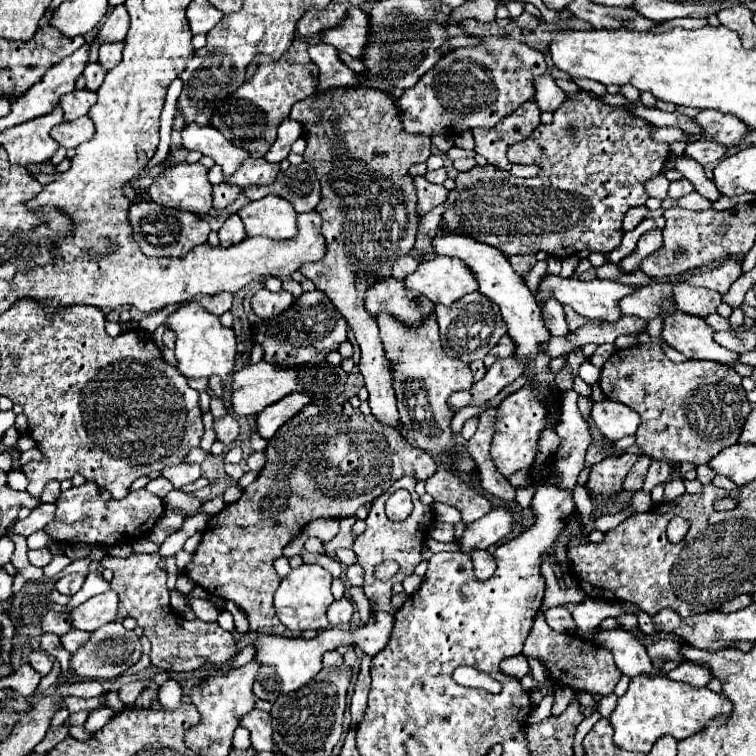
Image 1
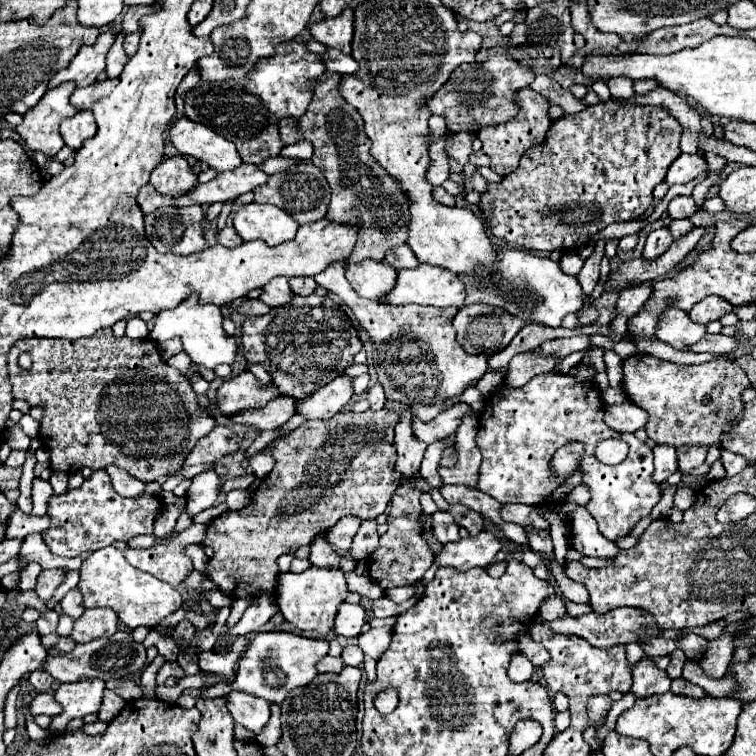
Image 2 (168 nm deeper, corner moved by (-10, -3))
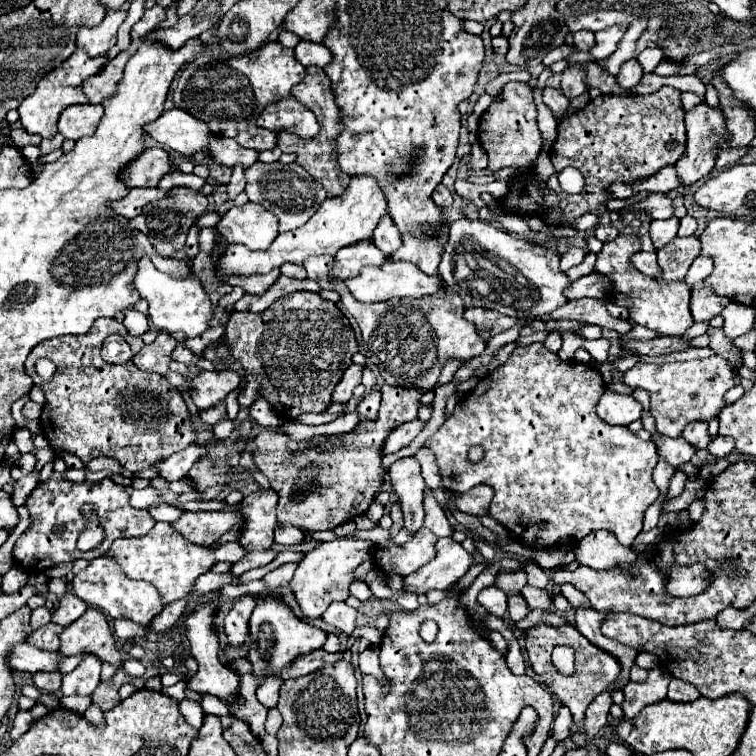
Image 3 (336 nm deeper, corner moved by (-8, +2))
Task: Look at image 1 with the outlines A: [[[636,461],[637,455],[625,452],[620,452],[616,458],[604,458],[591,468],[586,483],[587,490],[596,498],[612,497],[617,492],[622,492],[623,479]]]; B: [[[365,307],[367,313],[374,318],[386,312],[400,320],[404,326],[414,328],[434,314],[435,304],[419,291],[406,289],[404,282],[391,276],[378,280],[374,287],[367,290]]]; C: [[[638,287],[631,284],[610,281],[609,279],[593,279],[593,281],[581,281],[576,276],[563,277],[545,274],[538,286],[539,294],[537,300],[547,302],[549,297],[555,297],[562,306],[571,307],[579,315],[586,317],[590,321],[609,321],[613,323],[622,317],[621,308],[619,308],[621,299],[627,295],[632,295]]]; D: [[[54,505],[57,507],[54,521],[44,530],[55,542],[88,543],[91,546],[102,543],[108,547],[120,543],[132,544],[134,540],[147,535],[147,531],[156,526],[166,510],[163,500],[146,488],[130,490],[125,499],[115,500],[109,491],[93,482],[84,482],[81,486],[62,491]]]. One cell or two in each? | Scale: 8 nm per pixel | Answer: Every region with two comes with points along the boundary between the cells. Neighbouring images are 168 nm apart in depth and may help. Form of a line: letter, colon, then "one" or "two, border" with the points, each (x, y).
A: one
B: one
C: one
D: one

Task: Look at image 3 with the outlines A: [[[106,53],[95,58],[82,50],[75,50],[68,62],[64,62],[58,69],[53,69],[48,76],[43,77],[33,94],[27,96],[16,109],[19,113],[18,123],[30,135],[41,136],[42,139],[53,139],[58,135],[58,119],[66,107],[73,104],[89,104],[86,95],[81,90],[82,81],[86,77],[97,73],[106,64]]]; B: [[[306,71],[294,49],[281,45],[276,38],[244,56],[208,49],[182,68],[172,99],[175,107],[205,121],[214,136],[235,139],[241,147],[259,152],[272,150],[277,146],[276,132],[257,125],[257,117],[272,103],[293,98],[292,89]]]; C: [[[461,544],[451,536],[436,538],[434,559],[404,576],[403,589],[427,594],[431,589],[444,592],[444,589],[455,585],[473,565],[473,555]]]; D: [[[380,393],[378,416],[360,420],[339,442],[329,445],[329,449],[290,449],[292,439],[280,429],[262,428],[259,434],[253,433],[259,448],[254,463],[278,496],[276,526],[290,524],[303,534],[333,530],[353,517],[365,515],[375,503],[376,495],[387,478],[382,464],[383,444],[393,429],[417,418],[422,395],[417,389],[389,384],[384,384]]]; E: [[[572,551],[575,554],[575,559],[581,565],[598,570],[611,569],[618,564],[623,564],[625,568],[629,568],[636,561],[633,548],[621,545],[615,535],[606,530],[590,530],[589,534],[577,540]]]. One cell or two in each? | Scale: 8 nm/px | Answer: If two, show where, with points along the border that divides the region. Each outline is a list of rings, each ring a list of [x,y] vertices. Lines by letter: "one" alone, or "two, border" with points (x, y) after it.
A: one
B: one
C: one
D: one
E: one

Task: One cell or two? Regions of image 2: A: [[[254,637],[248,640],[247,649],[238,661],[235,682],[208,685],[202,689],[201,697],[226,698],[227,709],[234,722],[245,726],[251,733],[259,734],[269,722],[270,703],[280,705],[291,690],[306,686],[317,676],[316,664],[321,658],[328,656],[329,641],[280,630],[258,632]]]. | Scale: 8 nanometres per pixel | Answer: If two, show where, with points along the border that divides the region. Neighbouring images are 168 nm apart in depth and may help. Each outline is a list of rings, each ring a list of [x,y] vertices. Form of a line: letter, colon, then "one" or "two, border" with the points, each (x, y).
A: two, border (223, 696), (231, 689), (242, 689), (262, 697), (269, 703)

